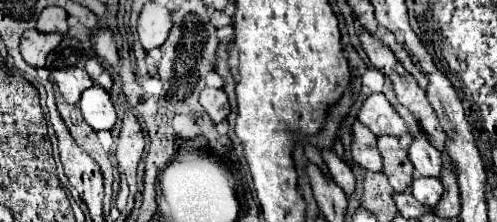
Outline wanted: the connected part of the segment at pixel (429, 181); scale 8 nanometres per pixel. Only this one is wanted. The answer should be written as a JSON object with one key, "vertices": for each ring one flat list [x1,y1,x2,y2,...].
{"vertices":[[419,177,413,181,413,195,423,205,437,205,443,195,443,185,435,177]]}

